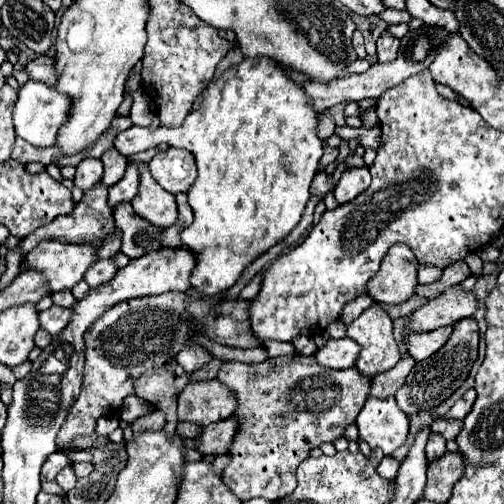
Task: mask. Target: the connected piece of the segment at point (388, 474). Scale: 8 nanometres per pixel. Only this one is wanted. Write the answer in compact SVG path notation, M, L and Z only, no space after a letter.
M384 456L384 458L380 460L380 464L378 464L378 472L380 472L382 478L394 480L394 476L396 476L396 472L398 472L398 466L400 466L400 464L398 464L392 456Z

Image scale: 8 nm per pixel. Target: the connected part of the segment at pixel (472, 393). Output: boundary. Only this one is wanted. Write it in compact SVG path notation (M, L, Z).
M470 388L470 390L468 390L452 408L450 408L450 412L446 414L446 418L460 418L460 420L462 420L462 418L470 412L474 400L476 400L476 390Z

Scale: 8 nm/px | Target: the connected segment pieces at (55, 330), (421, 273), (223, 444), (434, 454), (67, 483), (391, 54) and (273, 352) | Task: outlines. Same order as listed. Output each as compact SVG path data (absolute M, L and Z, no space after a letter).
M52 306L40 312L40 328L48 330L52 336L60 336L62 328L66 328L66 324L70 322L70 316L72 316L72 308Z
M420 266L418 268L418 282L420 284L430 284L436 282L442 276L442 270L436 266Z
M230 416L226 420L220 420L220 422L206 426L202 430L202 436L196 440L198 452L202 452L204 456L228 454L236 430L238 430L238 418L236 416Z
M432 434L428 438L428 444L426 444L426 462L436 460L444 452L446 452L446 440L442 436L438 436L438 434Z
M72 466L64 468L64 470L56 476L56 482L58 482L58 486L60 486L64 492L70 492L70 490L74 488L74 484L76 484L76 476L74 476L74 472L72 472Z
M384 32L378 38L378 60L380 62L392 62L392 60L396 60L398 48L400 48L400 40L394 38L394 36L390 36L390 32Z
M267 340L263 344L270 358L294 354L294 346L291 342Z

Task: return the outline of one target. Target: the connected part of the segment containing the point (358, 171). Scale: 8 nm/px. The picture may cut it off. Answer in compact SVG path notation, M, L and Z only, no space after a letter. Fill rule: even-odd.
M366 166L362 168L346 168L342 172L342 178L338 186L334 188L334 196L338 204L346 204L354 200L358 194L362 194L370 186L370 172Z

